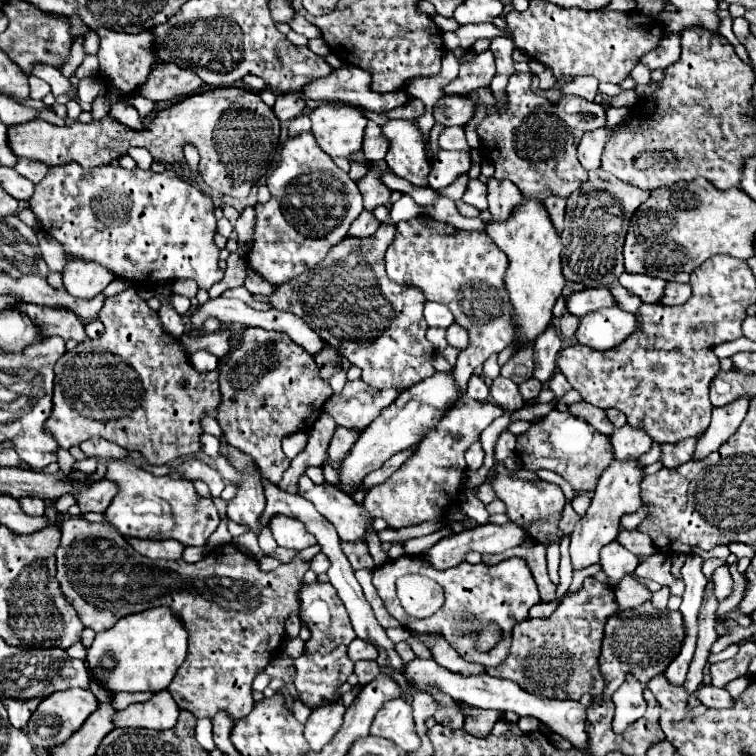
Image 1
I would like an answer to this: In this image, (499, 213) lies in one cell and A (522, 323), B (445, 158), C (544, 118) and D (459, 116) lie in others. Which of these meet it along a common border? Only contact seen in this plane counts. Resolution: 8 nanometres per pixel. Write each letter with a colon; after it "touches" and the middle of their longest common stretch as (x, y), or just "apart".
A: touches (510, 213)
B: apart
C: touches (511, 183)
D: apart

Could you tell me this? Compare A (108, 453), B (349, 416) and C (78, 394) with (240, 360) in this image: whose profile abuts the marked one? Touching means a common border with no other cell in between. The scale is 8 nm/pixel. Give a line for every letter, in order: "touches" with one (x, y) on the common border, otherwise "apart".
A: apart
B: touches (325, 400)
C: touches (220, 393)

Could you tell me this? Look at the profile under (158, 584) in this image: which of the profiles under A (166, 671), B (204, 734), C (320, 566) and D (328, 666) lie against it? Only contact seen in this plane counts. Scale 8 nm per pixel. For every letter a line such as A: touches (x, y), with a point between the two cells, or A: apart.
A: touches (173, 615)
B: touches (204, 717)
C: touches (313, 558)
D: touches (300, 604)

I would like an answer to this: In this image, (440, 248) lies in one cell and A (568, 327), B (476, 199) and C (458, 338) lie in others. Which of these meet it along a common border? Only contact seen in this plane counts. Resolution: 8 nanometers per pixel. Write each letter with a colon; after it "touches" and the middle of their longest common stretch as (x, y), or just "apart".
A: apart
B: apart
C: touches (467, 333)

